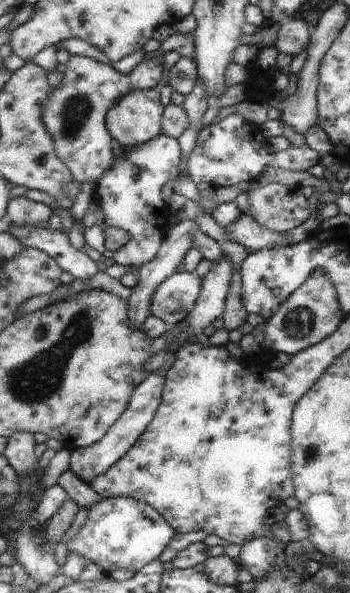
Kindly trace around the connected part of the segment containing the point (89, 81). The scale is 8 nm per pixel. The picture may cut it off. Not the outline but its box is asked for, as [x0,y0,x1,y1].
[45,53,163,183]

